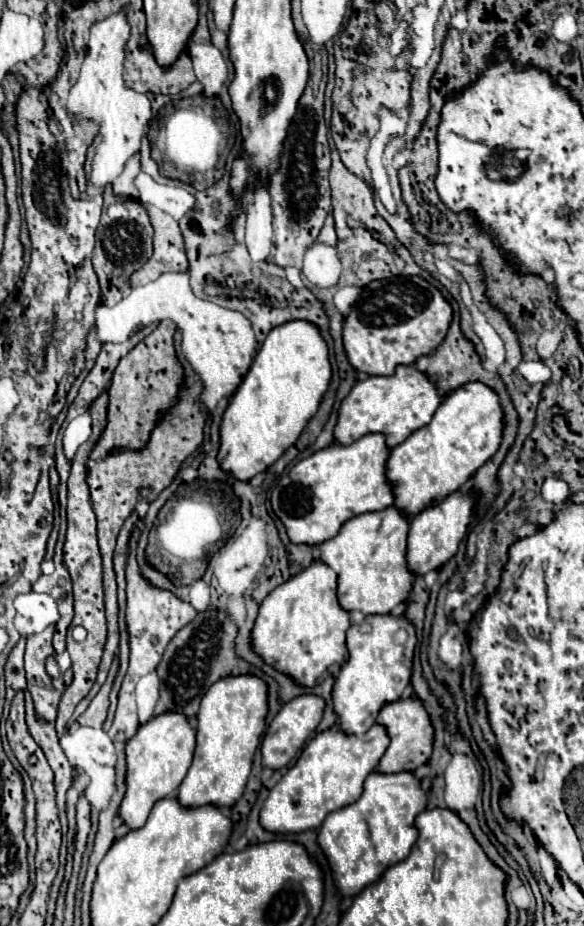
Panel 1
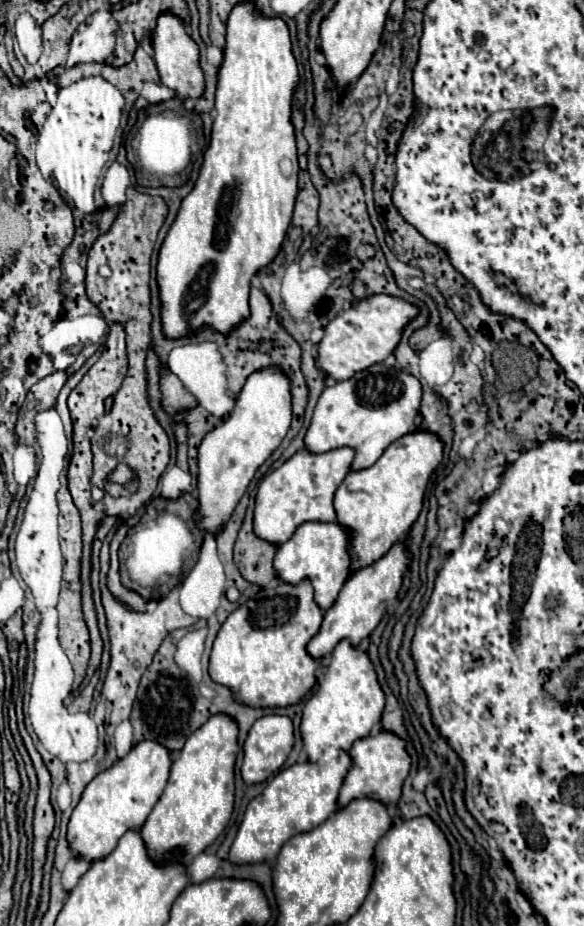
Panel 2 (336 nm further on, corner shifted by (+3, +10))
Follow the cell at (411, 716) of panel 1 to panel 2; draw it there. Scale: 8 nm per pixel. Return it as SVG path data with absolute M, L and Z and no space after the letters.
M380 730L376 736L366 736L354 742L350 748L352 756L352 770L346 774L344 784L340 788L340 806L348 804L352 798L376 798L388 802L390 806L398 802L402 784L410 772L410 754L406 750L406 742L388 730Z

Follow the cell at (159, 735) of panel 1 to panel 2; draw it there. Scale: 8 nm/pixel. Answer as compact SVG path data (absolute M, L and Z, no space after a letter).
M156 740L138 742L128 756L100 772L84 790L68 824L68 842L86 860L94 862L110 854L126 830L140 830L152 806L164 792L172 768L170 750Z

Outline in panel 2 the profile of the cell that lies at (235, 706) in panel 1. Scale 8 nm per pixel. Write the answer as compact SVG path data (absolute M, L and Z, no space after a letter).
M228 714L210 716L210 720L204 726L200 726L198 730L194 730L188 736L188 742L178 752L178 756L172 764L168 786L164 788L160 800L156 802L156 806L152 808L150 816L146 818L146 822L140 830L144 844L148 846L148 852L154 858L170 862L170 850L182 848L184 852L182 852L182 856L178 856L178 860L182 860L184 864L190 864L190 860L196 854L200 854L206 846L210 846L224 832L224 828L232 816L232 808L234 808L234 762L236 762L236 754L238 754L238 724Z

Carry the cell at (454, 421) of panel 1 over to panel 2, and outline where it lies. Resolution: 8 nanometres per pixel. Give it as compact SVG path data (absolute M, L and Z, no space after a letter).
M416 430L392 442L384 454L364 470L350 470L334 496L338 522L352 534L352 570L382 558L396 540L404 540L422 512L430 476L442 462L444 442L436 432Z

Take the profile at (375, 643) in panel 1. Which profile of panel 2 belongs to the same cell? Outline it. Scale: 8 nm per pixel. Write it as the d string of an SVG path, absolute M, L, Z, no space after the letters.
M342 640L330 656L324 680L318 684L318 690L306 700L304 706L300 732L308 760L318 762L330 744L336 744L342 750L350 750L356 738L368 736L372 726L380 722L384 702L386 698L378 684L378 676L368 652L360 650L348 640Z

